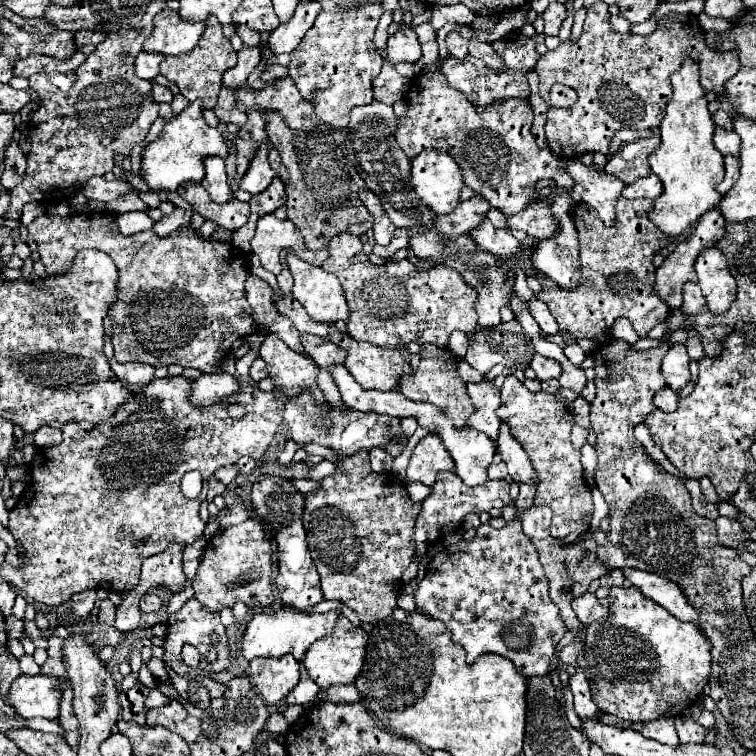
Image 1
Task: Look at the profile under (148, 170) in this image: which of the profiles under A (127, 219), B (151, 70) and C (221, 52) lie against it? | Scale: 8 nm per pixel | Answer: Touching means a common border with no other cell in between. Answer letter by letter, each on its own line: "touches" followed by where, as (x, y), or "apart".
A: apart
B: apart
C: touches (200, 102)

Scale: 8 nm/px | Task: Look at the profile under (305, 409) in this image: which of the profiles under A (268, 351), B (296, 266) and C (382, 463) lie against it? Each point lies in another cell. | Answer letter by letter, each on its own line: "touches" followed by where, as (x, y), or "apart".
A: touches (296, 394)
B: apart
C: touches (382, 449)

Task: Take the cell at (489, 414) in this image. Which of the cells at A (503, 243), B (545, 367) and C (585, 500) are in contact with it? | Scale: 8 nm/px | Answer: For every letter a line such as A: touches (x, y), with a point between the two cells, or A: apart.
A: apart
B: apart
C: touches (500, 405)

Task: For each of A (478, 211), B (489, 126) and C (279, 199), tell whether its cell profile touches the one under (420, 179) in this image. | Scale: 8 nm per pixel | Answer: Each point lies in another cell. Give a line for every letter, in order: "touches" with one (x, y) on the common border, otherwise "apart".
A: touches (454, 208)
B: touches (450, 155)
C: apart

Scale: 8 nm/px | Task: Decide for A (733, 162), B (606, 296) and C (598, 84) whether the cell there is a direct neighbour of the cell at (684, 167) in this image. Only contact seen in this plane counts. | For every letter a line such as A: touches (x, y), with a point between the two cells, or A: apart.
A: touches (723, 177)
B: touches (655, 225)
C: touches (672, 88)

